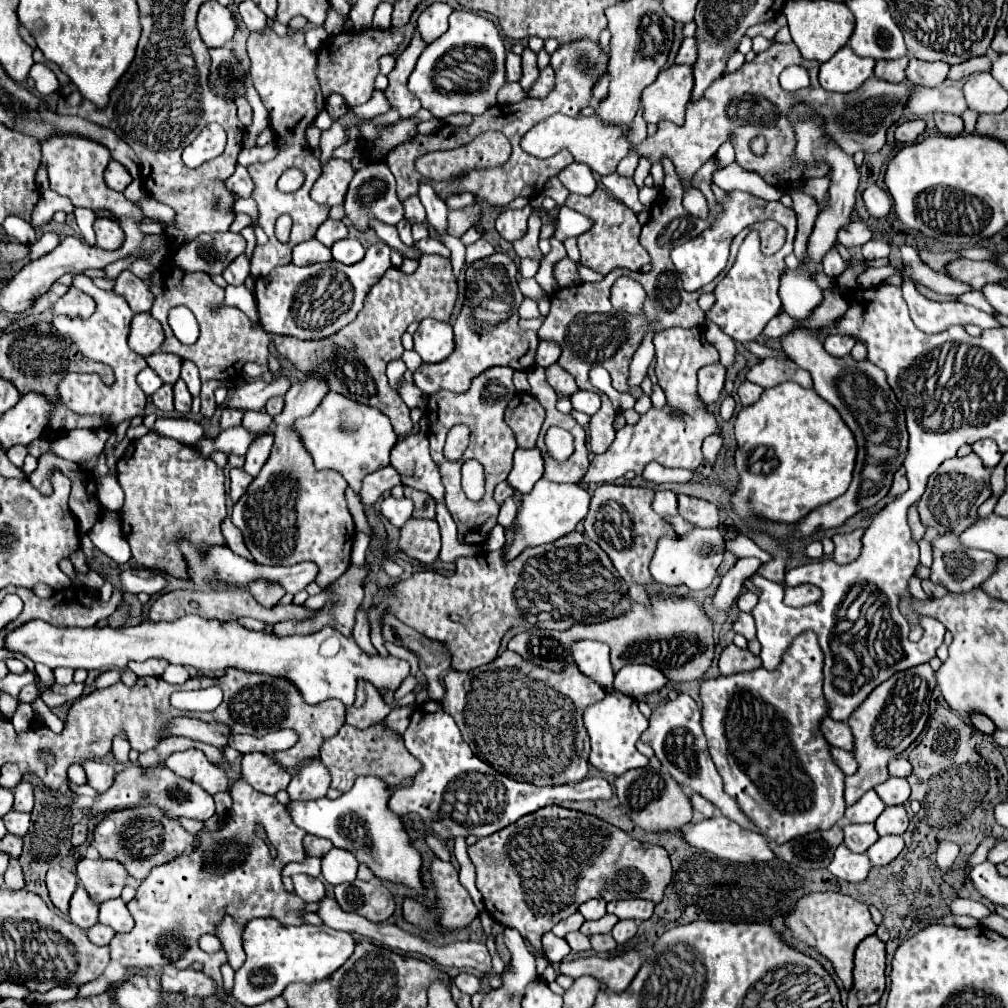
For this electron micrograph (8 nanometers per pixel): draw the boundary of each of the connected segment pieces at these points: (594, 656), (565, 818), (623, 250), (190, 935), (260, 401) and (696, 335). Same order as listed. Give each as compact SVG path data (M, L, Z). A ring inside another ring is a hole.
M591 640L573 642L571 656L581 674L585 674L587 678L593 678L593 682L603 686L605 690L613 686L615 674L609 662L609 646L601 642L591 642Z
M545 806L535 814L527 814L515 824L477 840L467 852L475 864L475 884L483 894L485 910L499 924L519 930L535 954L543 954L541 936L557 922L577 912L585 900L603 898L605 902L611 902L617 898L643 898L657 904L663 898L663 890L671 882L671 862L661 856L661 846L637 842L601 818L561 806Z
M597 188L595 194L591 194L591 196L569 194L565 206L569 206L569 208L595 220L595 226L577 238L579 240L579 252L581 252L579 262L583 266L607 276L615 268L627 268L633 272L641 272L641 268L651 262L649 252L639 244L641 224L637 220L637 214L633 210L629 210L627 206L623 206L621 202L617 202L605 190Z
M241 776L233 782L229 794L233 798L233 806L225 816L229 818L229 822L225 822L221 830L203 828L197 834L199 844L193 848L191 854L181 854L169 864L155 866L151 870L151 874L141 882L135 900L127 904L135 918L135 928L127 934L115 934L115 938L109 944L111 960L121 962L121 966L125 968L161 968L165 964L173 964L175 968L189 968L193 962L201 962L205 964L207 976L211 976L219 984L217 996L223 1000L225 996L221 988L221 966L227 962L227 952L221 948L215 954L205 954L199 948L199 938L203 934L215 936L217 926L227 914L241 926L241 930L245 930L247 922L251 922L253 918L275 918L283 926L301 926L305 924L303 914L307 912L307 904L301 902L301 898L297 898L295 892L287 892L281 882L281 870L285 864L305 860L305 830L295 826L295 822L289 818L289 812L285 810L285 806L277 802L275 796L267 796L253 790ZM257 826L265 830L265 838L259 838L255 834Z
M285 374L273 376L271 382L255 380L255 382L245 382L241 380L235 390L229 392L229 398L225 402L227 408L241 408L241 410L261 410L265 408L265 402L273 396L285 396L287 390L291 388L291 382Z
M669 328L665 332L655 334L655 374L659 380L659 386L663 386L667 406L657 410L651 408L641 416L641 420L633 426L625 426L617 432L615 442L609 446L609 450L601 456L595 456L593 464L589 466L589 472L585 474L583 482L587 480L617 480L625 472L633 470L635 474L641 474L643 468L649 462L659 462L667 468L689 468L695 470L703 462L701 444L707 436L719 434L723 436L715 416L707 410L707 406L701 406L701 398L697 398L697 372L705 364L719 362L717 350L705 340L703 328Z

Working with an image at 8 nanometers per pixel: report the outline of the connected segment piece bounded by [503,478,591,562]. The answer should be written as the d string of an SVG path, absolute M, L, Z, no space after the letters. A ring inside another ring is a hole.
M541 478L535 488L521 498L521 508L513 520L513 540L503 548L503 560L511 562L525 548L555 542L557 538L573 532L575 526L587 516L589 500L589 492L585 492L579 484L555 484Z

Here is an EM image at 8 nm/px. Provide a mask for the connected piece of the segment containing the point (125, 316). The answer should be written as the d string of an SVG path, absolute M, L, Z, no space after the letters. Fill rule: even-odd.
M82 274L74 277L72 285L91 296L97 302L97 310L89 318L55 316L53 324L61 334L69 336L87 358L109 364L115 372L115 384L105 386L101 382L101 378L95 374L67 374L59 384L59 396L61 396L61 402L69 410L73 410L77 414L101 414L107 418L107 422L109 422L107 426L115 428L125 418L135 418L135 416L143 414L145 400L147 400L147 396L143 394L143 390L135 382L137 372L147 368L147 362L143 356L135 354L127 346L127 334L129 334L129 324L133 320L133 310L129 308L125 298L121 298L115 292L107 292L107 290L97 288L91 279ZM85 284L87 284L87 288L85 288Z

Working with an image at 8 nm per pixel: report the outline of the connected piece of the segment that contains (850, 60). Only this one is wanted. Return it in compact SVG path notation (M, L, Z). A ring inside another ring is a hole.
M843 46L835 56L821 64L819 82L831 92L853 92L873 76L873 68L873 58L861 58L849 46Z

